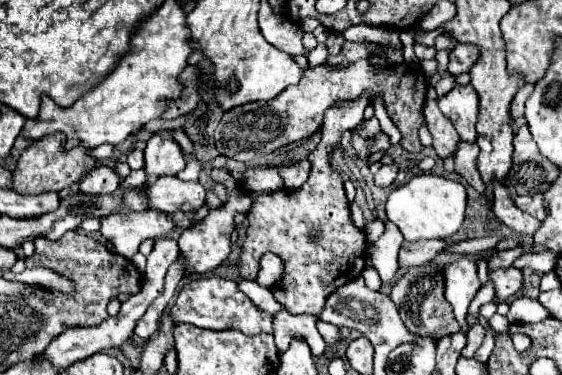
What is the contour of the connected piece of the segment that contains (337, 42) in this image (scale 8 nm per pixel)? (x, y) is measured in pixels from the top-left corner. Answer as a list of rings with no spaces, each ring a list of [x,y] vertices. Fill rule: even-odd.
[[[330,32],[326,40],[329,55],[338,54],[344,43],[345,39],[342,34]]]

